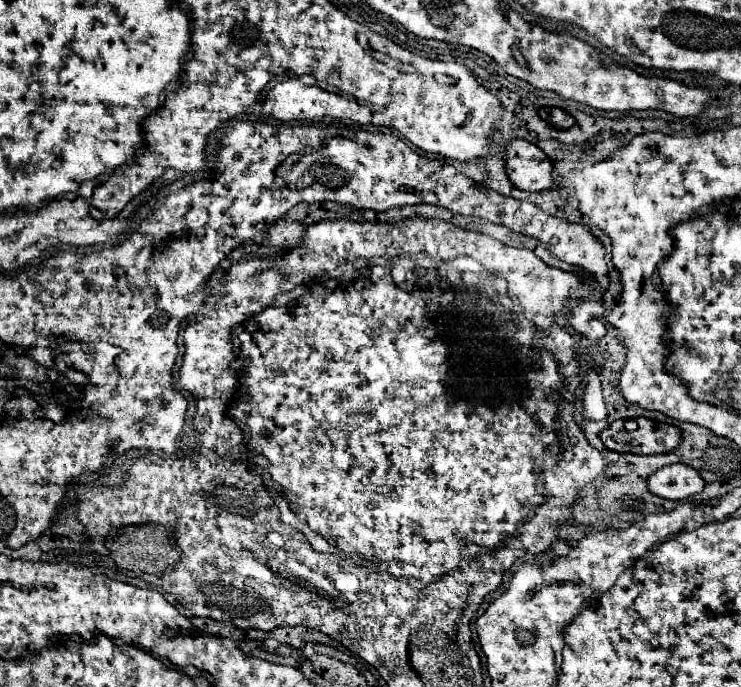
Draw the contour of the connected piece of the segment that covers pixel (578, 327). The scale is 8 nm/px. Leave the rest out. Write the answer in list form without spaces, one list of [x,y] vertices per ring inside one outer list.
[[[585,298],[581,300],[567,316],[567,326],[575,332],[579,332],[583,338],[591,342],[591,346],[597,346],[599,340],[605,336],[605,324],[601,320],[603,306],[599,300]]]

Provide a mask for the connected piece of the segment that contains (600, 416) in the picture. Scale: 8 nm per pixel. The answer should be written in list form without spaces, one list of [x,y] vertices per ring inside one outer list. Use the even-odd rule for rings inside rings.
[[[595,368],[587,370],[587,388],[583,392],[583,416],[587,420],[605,420],[607,410],[601,396],[601,380]]]

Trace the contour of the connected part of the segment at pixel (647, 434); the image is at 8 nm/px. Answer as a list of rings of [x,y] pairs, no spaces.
[[[639,418],[635,432],[627,432],[623,426],[623,420],[617,420],[609,424],[601,434],[601,442],[607,450],[619,452],[619,454],[663,454],[671,452],[679,446],[681,436],[679,430],[671,424],[653,422],[649,418]]]

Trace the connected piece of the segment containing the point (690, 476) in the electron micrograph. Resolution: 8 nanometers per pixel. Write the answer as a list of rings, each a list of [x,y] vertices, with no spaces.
[[[687,464],[663,466],[647,480],[647,488],[651,494],[659,498],[669,498],[669,500],[685,500],[701,492],[703,486],[705,482],[701,480],[701,476]]]

